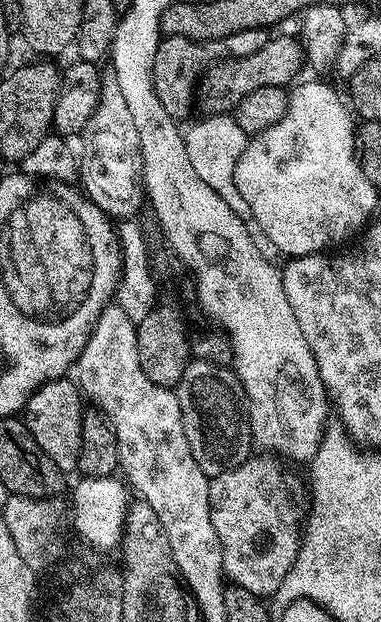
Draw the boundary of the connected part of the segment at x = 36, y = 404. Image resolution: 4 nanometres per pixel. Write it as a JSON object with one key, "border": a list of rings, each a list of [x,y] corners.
{"border":[[[62,377],[50,379],[48,383],[32,391],[23,408],[23,422],[27,425],[31,437],[35,437],[39,449],[43,449],[47,457],[51,457],[51,461],[61,473],[77,471],[83,414],[81,403],[83,404],[83,395],[76,382],[72,378]]]}

